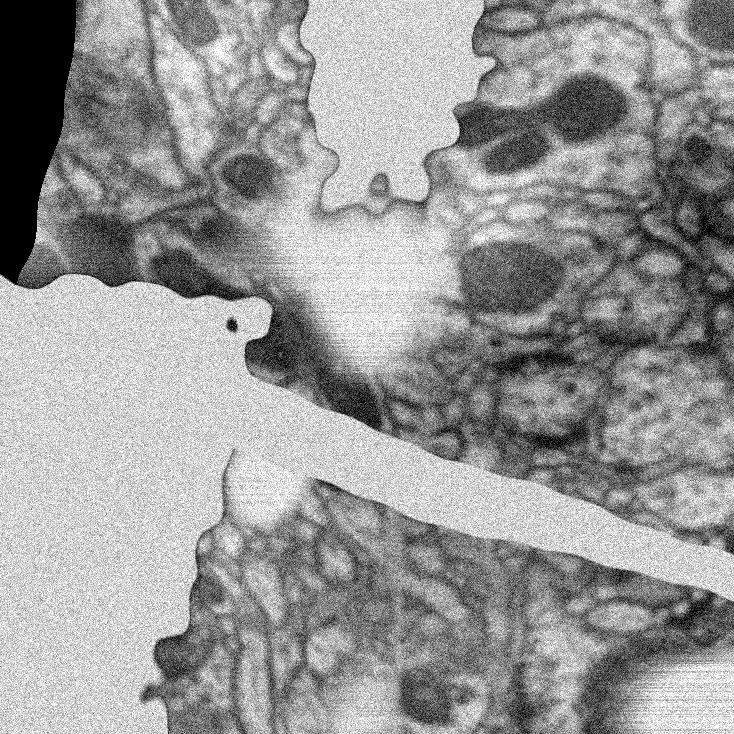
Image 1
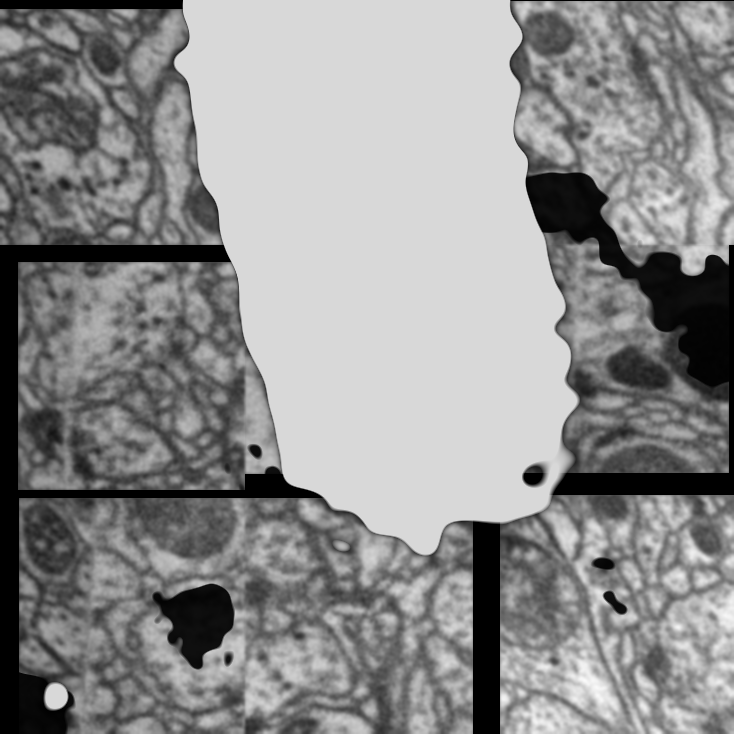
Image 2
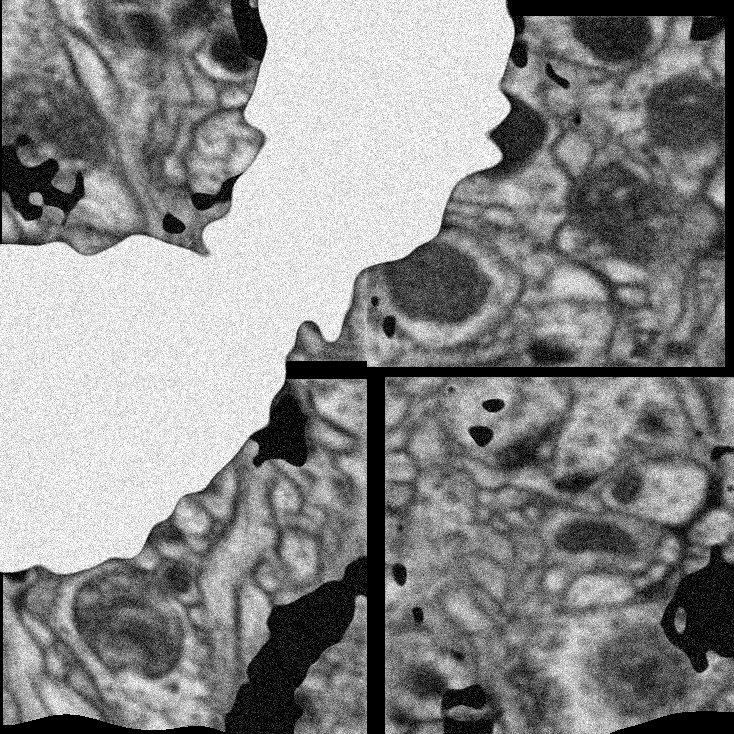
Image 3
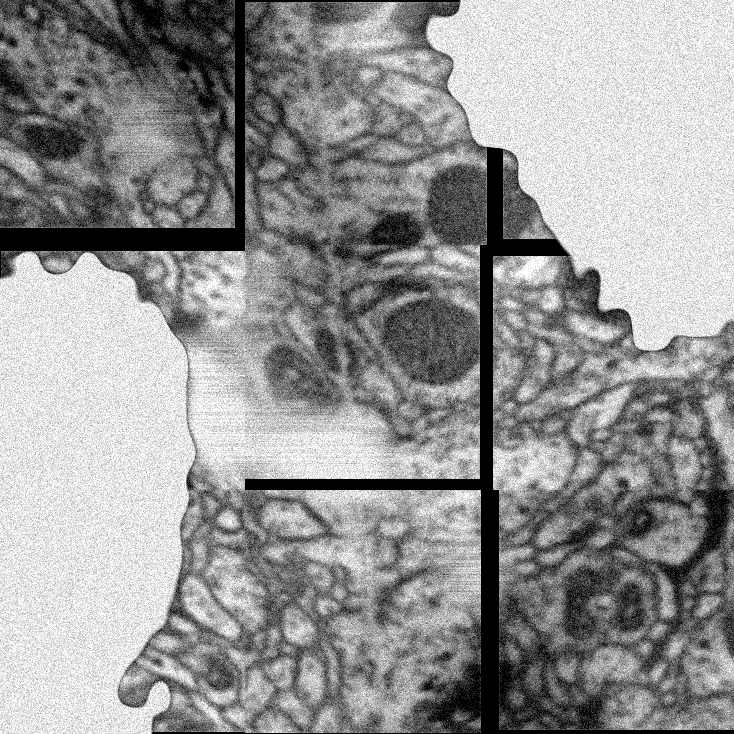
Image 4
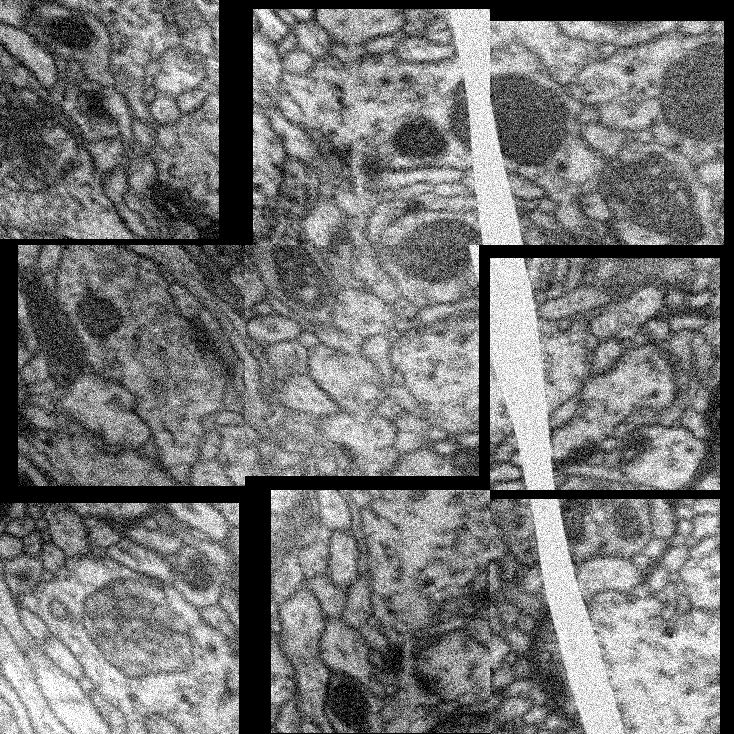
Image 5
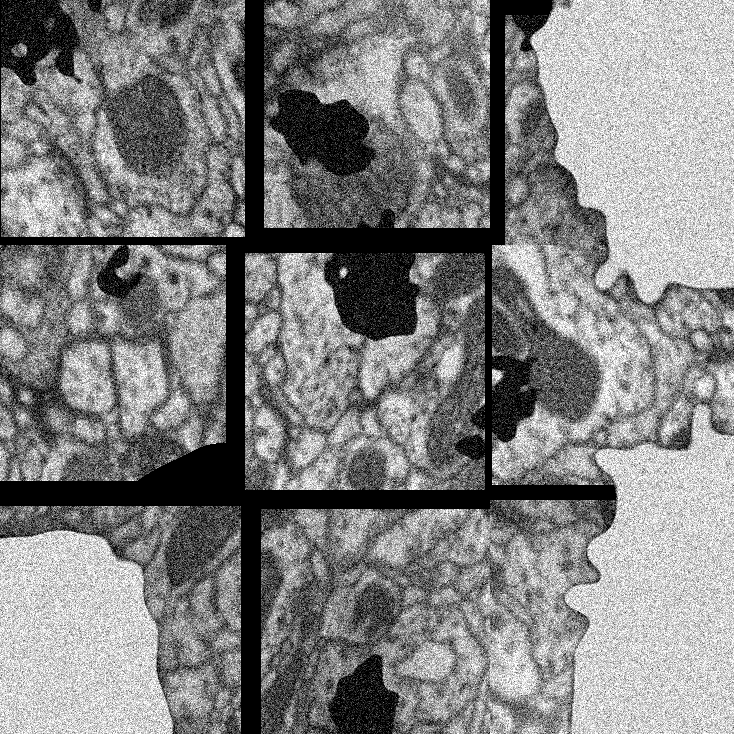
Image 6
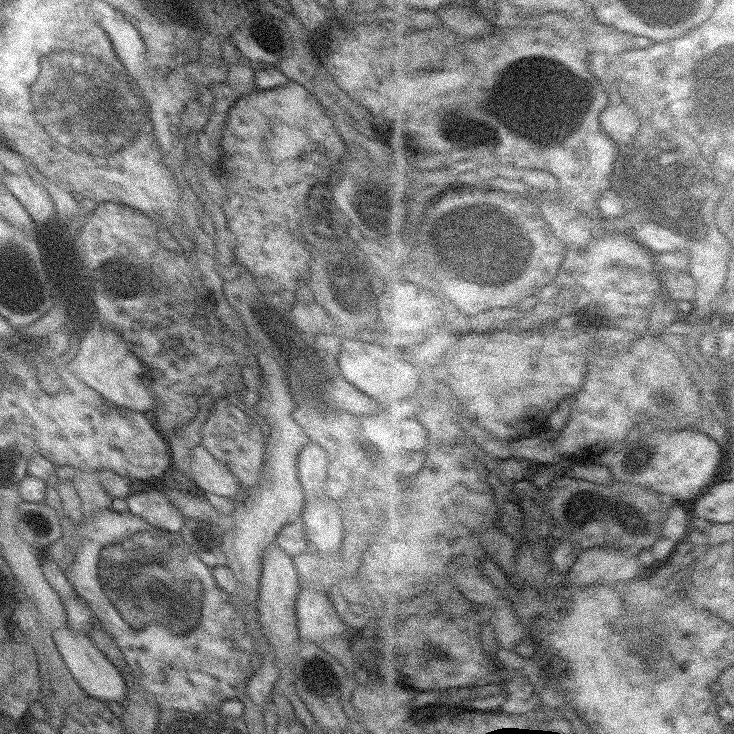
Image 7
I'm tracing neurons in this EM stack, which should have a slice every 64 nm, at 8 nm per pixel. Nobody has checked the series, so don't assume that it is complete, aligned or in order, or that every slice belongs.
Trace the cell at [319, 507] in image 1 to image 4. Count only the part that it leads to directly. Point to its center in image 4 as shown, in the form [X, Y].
[297, 628]

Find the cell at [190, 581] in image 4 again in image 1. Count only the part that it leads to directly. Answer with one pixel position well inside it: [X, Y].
[225, 533]

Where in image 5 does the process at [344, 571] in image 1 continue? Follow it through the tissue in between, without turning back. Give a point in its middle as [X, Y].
[344, 555]

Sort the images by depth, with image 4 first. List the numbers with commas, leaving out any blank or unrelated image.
4, 5, 2, 7, 3, 6, 1

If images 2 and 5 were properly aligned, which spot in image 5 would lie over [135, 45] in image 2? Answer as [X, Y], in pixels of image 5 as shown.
[226, 561]

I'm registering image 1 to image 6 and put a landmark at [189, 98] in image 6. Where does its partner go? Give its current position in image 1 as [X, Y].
[499, 230]

